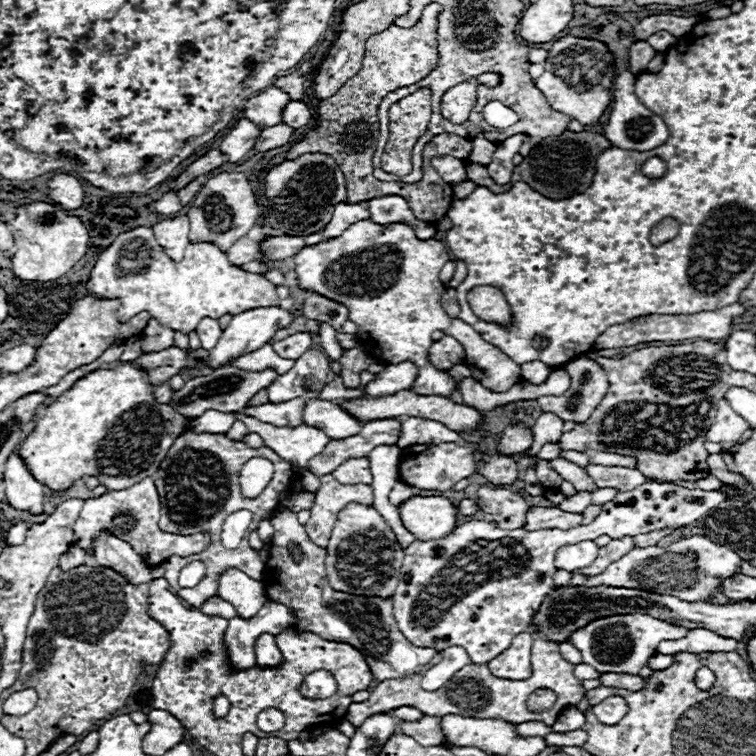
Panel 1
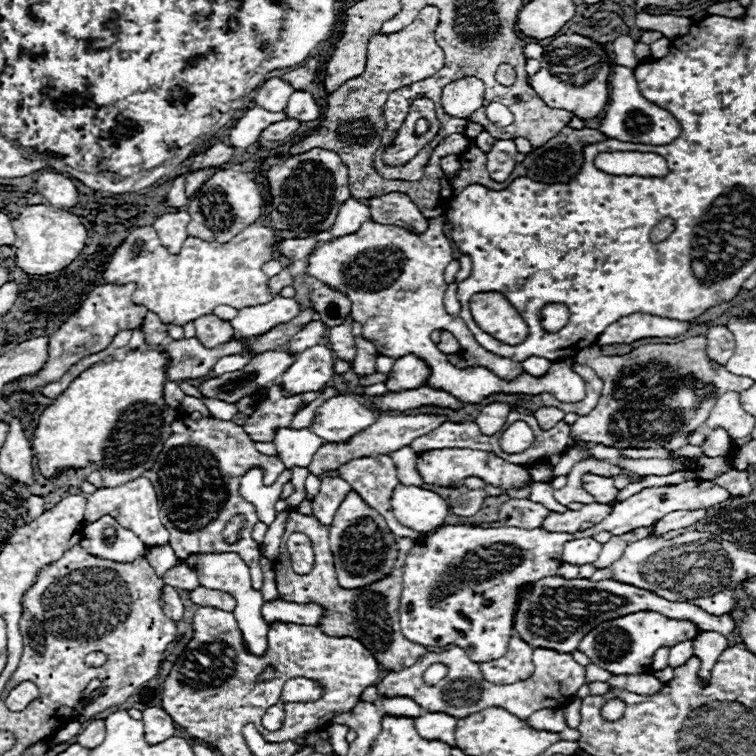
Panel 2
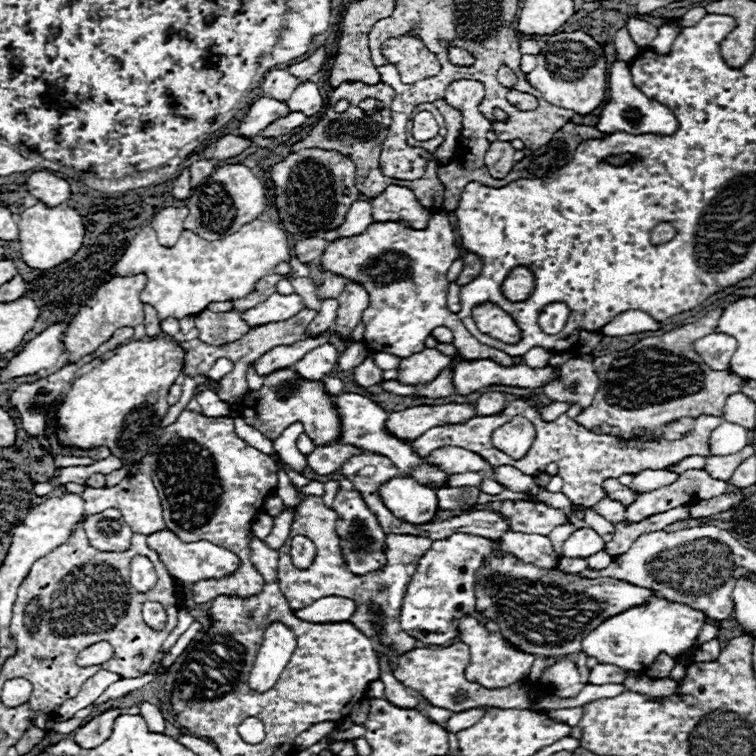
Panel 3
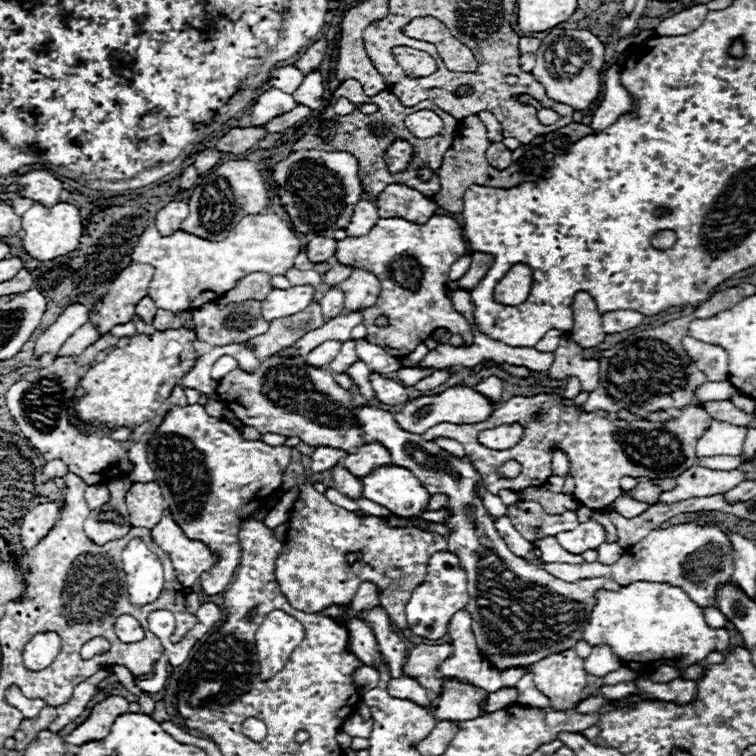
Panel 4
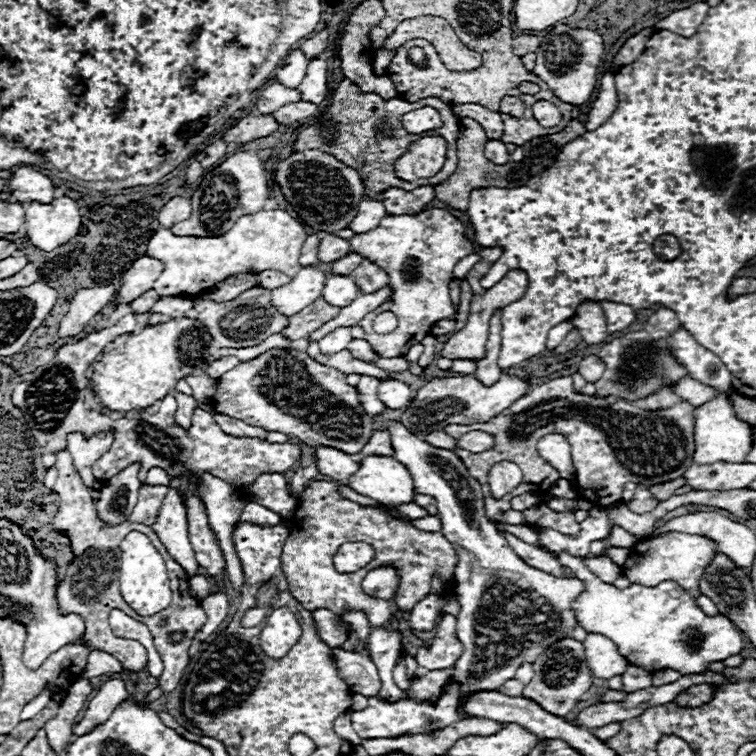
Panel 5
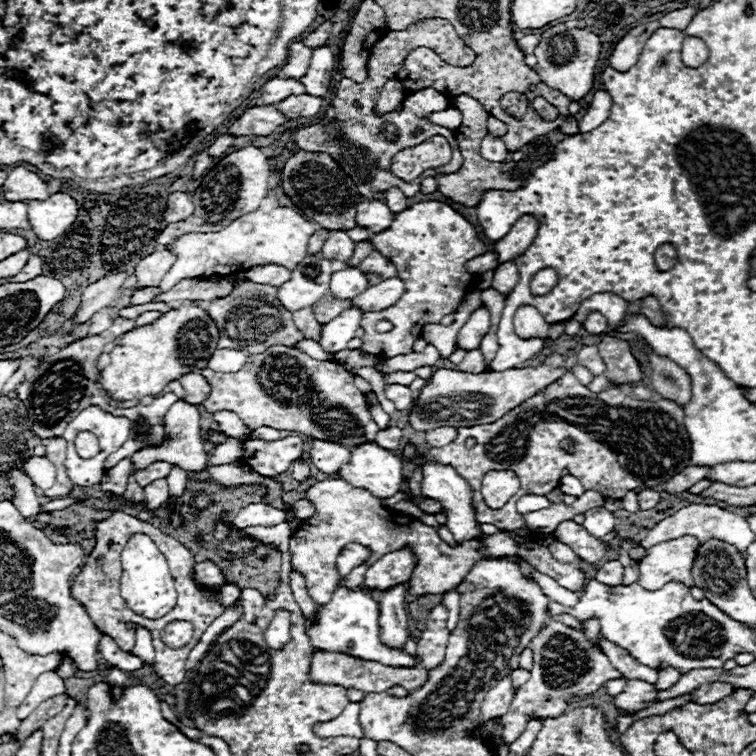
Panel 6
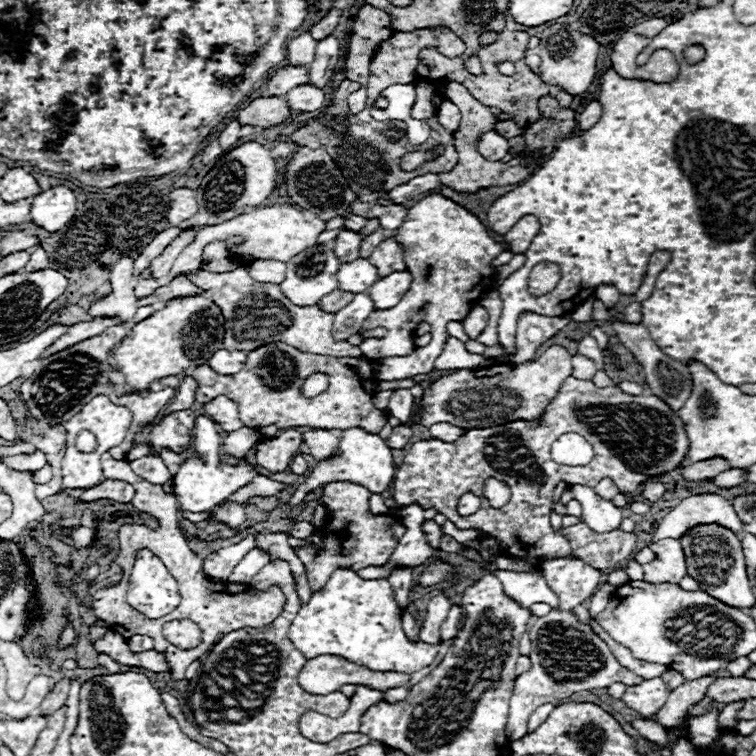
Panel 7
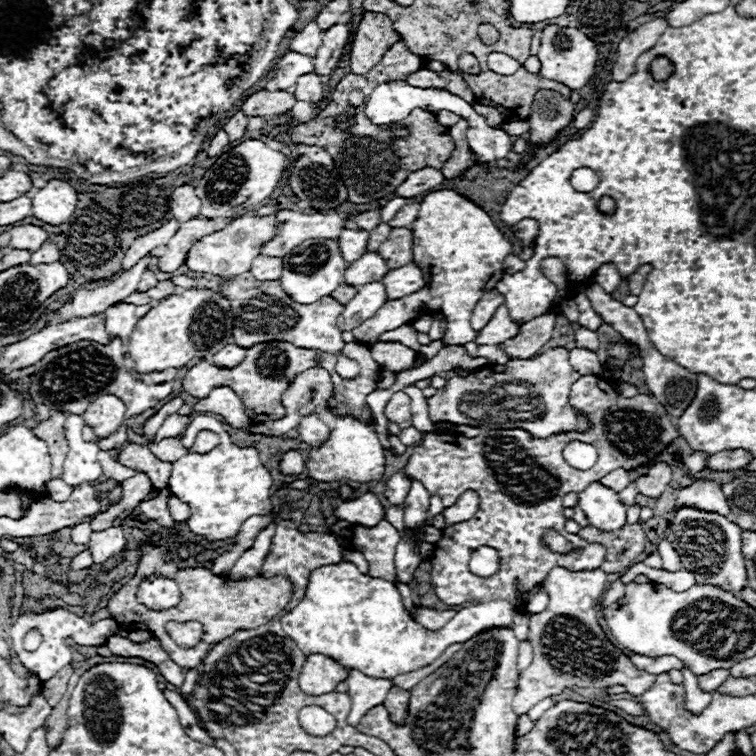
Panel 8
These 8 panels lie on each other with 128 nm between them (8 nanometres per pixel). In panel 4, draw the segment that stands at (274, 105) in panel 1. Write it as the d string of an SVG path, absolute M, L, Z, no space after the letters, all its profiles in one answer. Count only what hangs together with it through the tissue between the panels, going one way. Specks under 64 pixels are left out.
M284 66L284 68L274 68L270 72L270 86L272 88L278 88L282 92L288 92L292 94L294 88L298 88L298 84L302 84L304 80L304 74L298 72L298 68L294 66Z

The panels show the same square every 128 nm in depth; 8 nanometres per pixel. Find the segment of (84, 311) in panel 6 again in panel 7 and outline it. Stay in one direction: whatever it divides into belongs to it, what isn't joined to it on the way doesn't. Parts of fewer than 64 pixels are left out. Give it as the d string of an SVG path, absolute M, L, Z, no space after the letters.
M122 258L110 272L110 294L96 300L90 308L88 314L92 318L98 316L120 316L122 323L127 323L130 318L133 318L136 313L136 306L134 306L134 288L132 288L132 258Z

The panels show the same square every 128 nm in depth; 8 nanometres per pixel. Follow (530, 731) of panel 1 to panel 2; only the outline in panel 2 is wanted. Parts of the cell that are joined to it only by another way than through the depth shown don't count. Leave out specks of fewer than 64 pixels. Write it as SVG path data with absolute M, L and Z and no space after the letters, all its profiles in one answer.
M560 708L534 712L526 722L534 730L546 730L546 732L562 732L566 728L566 720L564 720L564 714Z

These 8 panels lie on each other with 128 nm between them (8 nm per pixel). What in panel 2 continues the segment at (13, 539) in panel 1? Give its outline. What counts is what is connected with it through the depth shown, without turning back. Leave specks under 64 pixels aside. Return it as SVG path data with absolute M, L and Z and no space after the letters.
M30 496L28 498L28 518L26 518L26 524L34 522L42 512L44 512L44 500L40 496Z

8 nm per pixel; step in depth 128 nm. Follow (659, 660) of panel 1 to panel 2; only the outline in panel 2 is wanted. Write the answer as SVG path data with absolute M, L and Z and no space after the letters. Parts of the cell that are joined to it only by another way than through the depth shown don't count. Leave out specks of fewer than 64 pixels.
M686 640L686 642L680 642L676 646L672 646L670 650L670 656L668 656L668 666L672 668L678 668L682 666L690 656L692 656L692 640Z

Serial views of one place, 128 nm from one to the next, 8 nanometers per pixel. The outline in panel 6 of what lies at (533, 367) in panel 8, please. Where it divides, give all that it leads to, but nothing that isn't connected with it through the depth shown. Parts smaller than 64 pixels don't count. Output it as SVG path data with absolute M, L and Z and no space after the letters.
M550 354L540 368L512 368L506 372L482 372L468 374L460 370L436 370L428 384L420 390L416 398L408 422L414 430L428 432L440 426L478 426L490 424L502 418L510 408L516 408L554 380L558 380L566 372L562 356Z

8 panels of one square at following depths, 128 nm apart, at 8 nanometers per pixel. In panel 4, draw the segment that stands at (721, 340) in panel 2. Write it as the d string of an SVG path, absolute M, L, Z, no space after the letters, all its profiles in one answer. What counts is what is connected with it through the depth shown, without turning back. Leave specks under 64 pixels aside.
M686 336L682 342L690 358L696 360L698 368L706 372L708 380L726 380L728 376L728 352L718 344L706 344L692 336Z

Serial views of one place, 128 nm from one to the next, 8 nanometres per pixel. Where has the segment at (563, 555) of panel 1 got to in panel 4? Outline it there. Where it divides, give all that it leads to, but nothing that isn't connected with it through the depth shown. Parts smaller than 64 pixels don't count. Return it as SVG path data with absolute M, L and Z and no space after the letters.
M588 520L584 524L580 524L574 530L568 532L560 532L558 534L558 542L562 544L562 548L566 548L572 554L582 554L586 550L596 550L602 542L606 542L606 532L604 528L594 522Z

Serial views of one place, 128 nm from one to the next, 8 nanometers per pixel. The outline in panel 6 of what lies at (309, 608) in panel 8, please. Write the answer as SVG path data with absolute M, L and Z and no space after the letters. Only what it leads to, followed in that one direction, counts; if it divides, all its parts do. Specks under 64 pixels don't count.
M338 588L326 606L318 606L318 624L306 620L306 634L316 650L334 650L334 652L350 652L350 656L362 656L366 660L378 660L386 666L416 666L416 658L406 652L386 648L378 638L378 602L362 592L350 592L348 588Z

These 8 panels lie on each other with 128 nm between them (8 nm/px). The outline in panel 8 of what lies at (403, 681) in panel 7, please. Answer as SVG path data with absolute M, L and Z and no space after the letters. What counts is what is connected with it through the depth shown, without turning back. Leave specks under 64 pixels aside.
M312 654L308 656L306 664L302 666L302 672L298 676L298 684L302 692L310 696L320 696L336 690L338 682L344 682L348 676L348 668L338 664L336 660L324 656L324 654Z

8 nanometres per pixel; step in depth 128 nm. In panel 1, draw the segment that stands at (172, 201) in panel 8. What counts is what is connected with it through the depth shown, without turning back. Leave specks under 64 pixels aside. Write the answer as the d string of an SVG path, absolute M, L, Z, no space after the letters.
M178 216L178 218L172 218L172 220L164 220L164 222L160 222L152 228L158 244L164 248L164 252L174 262L182 260L184 250L190 244L188 228L190 228L188 216Z

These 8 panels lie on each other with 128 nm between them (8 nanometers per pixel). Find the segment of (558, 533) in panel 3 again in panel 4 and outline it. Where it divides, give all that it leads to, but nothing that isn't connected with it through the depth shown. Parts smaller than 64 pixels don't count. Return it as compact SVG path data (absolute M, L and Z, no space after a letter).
M548 536L542 540L536 540L534 544L538 544L542 548L542 560L545 563L568 563L568 564L582 564L581 555L574 555L564 550L556 536Z

